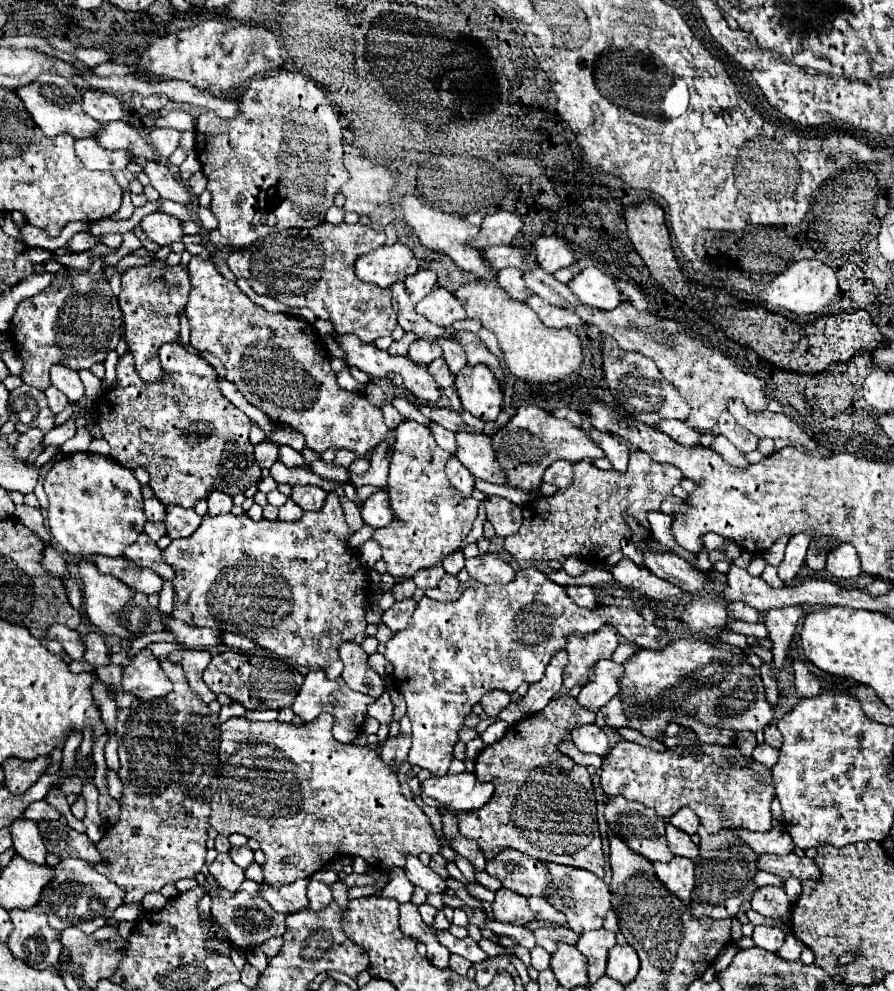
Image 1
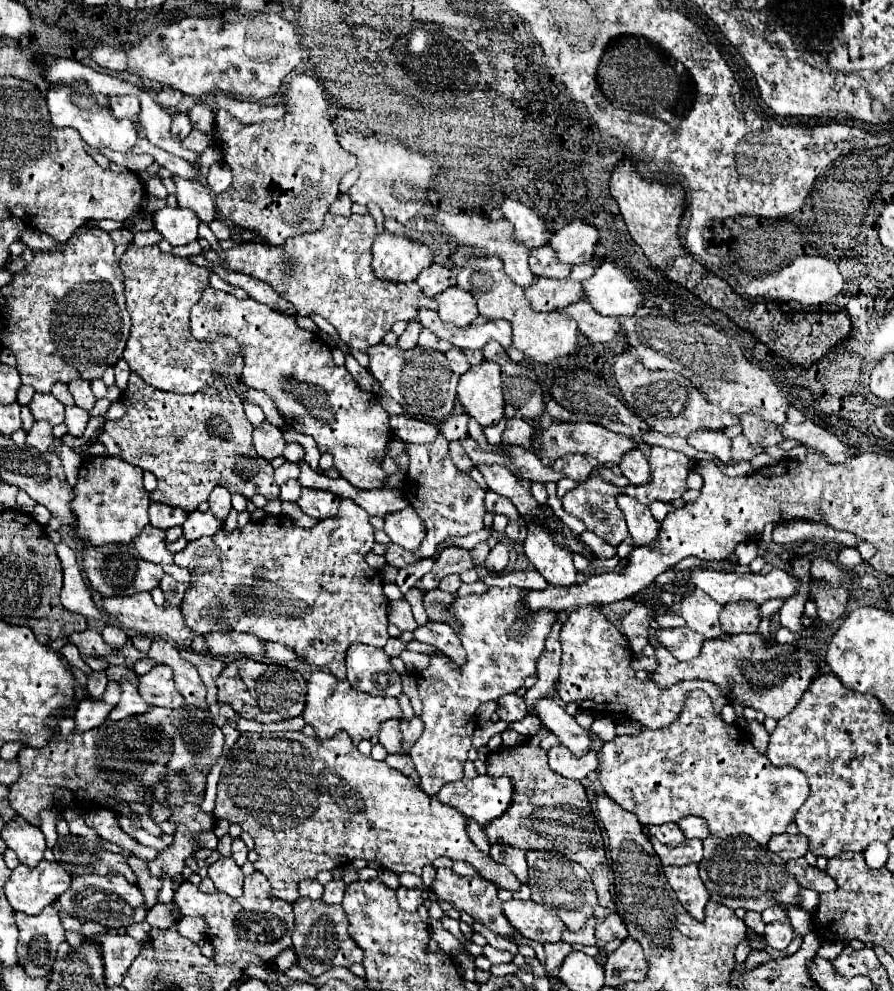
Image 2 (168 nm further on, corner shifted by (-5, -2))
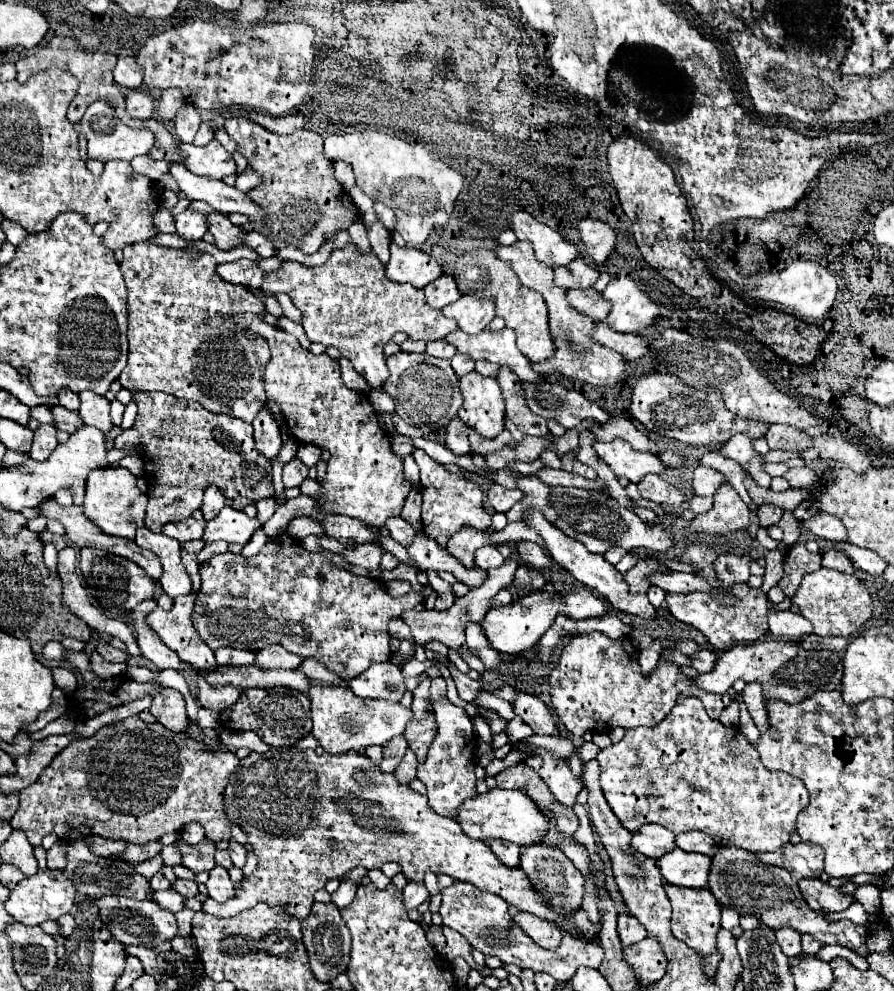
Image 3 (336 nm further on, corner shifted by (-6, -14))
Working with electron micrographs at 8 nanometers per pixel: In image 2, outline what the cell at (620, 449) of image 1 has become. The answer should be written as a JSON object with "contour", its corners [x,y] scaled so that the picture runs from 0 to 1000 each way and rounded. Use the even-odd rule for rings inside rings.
{"contour":[[[711,453],[711,455],[705,455],[696,461],[694,465],[694,475],[696,479],[707,487],[707,489],[720,489],[725,487],[727,483],[727,473],[725,473],[725,465],[723,461]]]}

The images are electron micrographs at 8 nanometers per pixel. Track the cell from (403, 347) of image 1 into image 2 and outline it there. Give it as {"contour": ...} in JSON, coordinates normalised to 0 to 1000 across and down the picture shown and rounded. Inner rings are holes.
{"contour":[[[468,324],[456,326],[454,334],[445,340],[445,350],[447,350],[447,352],[461,352],[461,350],[465,350],[468,338],[470,338],[470,326],[468,326]]]}

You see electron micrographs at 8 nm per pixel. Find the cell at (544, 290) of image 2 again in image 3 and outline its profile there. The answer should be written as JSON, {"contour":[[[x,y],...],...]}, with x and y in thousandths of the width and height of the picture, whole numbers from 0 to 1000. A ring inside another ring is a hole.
{"contour":[[[663,290],[661,292],[636,292],[634,304],[645,314],[650,314],[652,318],[659,318],[666,324],[677,324],[679,314],[683,314],[683,306],[679,306],[679,302],[674,302],[674,298],[666,294]]]}

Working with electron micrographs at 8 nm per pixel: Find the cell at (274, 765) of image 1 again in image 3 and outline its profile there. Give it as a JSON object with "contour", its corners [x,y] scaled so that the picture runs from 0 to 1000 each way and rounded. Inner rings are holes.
{"contour":[[[319,756],[317,766],[301,766],[292,760],[281,760],[279,764],[267,768],[263,782],[256,784],[256,792],[252,796],[252,820],[258,830],[265,830],[274,839],[283,861],[290,867],[290,873],[287,879],[283,879],[279,885],[272,885],[270,891],[263,893],[261,907],[252,911],[232,907],[227,911],[229,921],[240,925],[261,925],[274,917],[285,915],[285,911],[292,909],[299,913],[317,915],[319,921],[323,921],[326,925],[341,927],[348,919],[348,913],[352,911],[352,899],[361,897],[368,887],[381,887],[388,879],[397,875],[426,877],[428,871],[442,869],[451,875],[451,883],[457,889],[471,891],[475,879],[482,877],[487,881],[498,881],[507,887],[529,891],[540,899],[556,901],[581,919],[589,919],[610,929],[616,929],[630,939],[643,935],[641,921],[623,921],[598,899],[583,875],[563,873],[540,849],[522,845],[509,826],[500,826],[482,818],[475,802],[469,802],[460,794],[449,792],[440,780],[428,780],[411,762],[397,758],[384,762],[355,762],[348,756],[328,756],[328,760]]]}

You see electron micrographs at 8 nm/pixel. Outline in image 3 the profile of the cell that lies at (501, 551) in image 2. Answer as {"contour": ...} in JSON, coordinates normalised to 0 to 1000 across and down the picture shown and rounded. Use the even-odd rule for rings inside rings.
{"contour":[[[545,550],[545,552],[538,552],[536,556],[531,556],[531,570],[538,574],[558,572],[558,570],[563,570],[563,566],[565,564],[554,550]]]}

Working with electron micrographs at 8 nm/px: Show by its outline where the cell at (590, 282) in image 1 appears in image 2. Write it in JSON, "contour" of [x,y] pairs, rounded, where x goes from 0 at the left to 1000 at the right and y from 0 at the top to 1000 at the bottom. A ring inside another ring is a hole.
{"contour":[[[682,264],[669,267],[667,275],[651,284],[651,288],[655,294],[655,304],[673,318],[709,318],[718,304],[718,298],[702,284],[696,271]]]}

